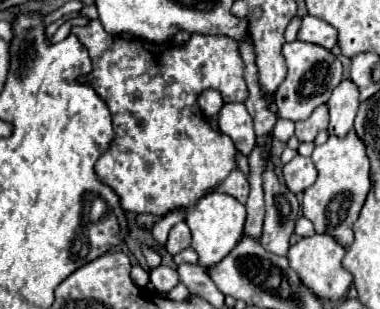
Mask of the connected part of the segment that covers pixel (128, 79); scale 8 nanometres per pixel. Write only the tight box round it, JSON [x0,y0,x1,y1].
[73,20,247,216]

